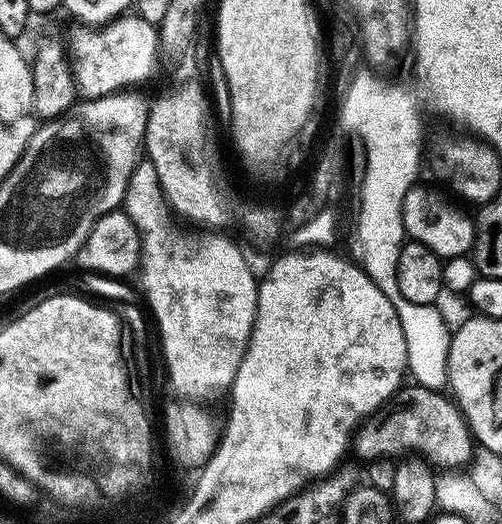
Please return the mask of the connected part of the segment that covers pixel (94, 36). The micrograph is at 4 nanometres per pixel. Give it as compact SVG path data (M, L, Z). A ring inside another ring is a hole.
M136 16L115 18L100 28L90 28L85 24L77 24L73 35L69 38L69 44L67 42L67 50L71 55L71 71L77 85L78 95L85 100L106 97L108 94L136 87L136 82L141 82L150 76L153 64L157 58L159 59L159 30L147 20Z

